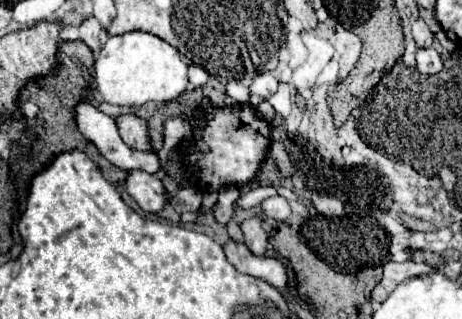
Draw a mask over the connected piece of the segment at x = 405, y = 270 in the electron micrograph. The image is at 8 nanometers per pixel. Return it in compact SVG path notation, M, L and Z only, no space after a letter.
M389 261L385 265L385 273L381 283L373 289L373 303L381 303L389 297L389 293L405 279L415 277L415 275L423 275L433 271L433 267L425 265L425 263L415 263L415 261L405 261L405 263L393 263Z

